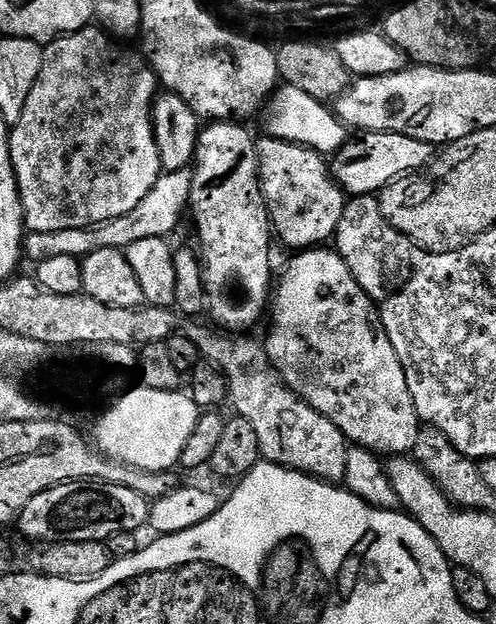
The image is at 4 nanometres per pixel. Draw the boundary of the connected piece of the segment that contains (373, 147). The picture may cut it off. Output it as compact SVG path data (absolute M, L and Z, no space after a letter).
M367 131L357 137L348 138L346 143L332 155L328 166L335 183L347 196L377 196L390 184L430 166L435 158L436 147L433 143L416 141L412 137L404 137L400 133Z

